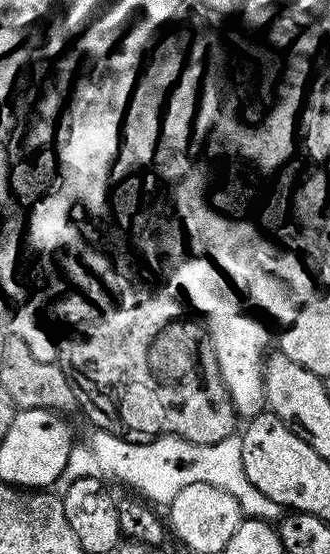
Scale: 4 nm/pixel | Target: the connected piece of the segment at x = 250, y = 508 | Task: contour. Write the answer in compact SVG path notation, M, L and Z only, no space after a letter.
M97 429L91 430L90 440L87 443L78 443L75 442L73 446L70 448L70 452L68 453L68 461L66 462L66 470L64 472L65 478L67 480L73 481L75 479L88 479L91 477L101 477L103 480L106 479L119 479L122 483L127 483L130 487L135 487L137 494L141 496L141 498L149 501L151 504L159 505L158 503L162 503L162 505L169 504L170 500L174 498L176 493L180 493L180 489L184 489L188 485L196 484L196 483L207 483L208 485L212 485L213 487L219 487L222 491L227 491L236 499L238 504L242 507L242 512L245 516L253 517L253 518L263 518L265 520L271 520L272 516L275 513L279 512L279 506L276 503L273 503L270 498L266 495L260 493L258 489L256 489L256 485L252 485L252 481L248 481L248 477L244 473L244 465L242 464L242 441L241 438L231 437L229 439L218 439L214 441L214 444L211 447L201 447L198 443L189 443L186 439L164 439L168 437L158 437L158 440L155 443L130 443L134 441L127 441L123 436L113 435L112 433L108 433L107 431L100 431Z

